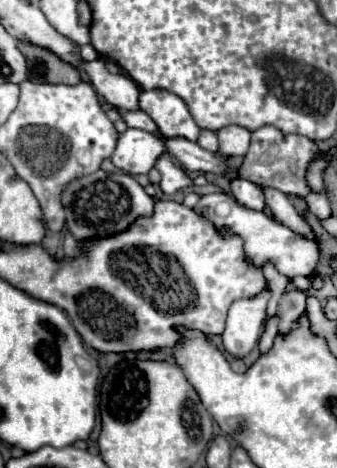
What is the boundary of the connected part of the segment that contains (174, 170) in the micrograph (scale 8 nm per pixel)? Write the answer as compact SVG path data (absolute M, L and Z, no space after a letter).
M165 153L165 157L161 157L155 165L161 173L161 191L167 193L167 195L173 195L175 191L179 189L185 189L185 187L193 187L193 179L185 173L185 169L181 169L175 159Z

